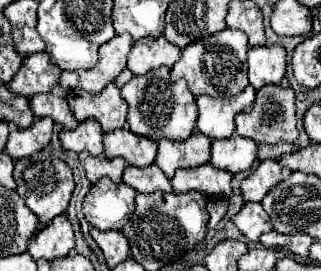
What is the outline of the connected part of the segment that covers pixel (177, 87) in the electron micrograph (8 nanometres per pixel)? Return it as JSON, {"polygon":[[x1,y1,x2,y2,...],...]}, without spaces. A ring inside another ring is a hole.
{"polygon":[[161,67,155,71,149,71,145,75,133,77,121,87,121,95,129,105,127,113,127,123,129,129,137,135,149,137,149,139,187,139,197,121,197,107,195,107,195,97,187,89,185,81,171,81,169,79,169,69]]}

